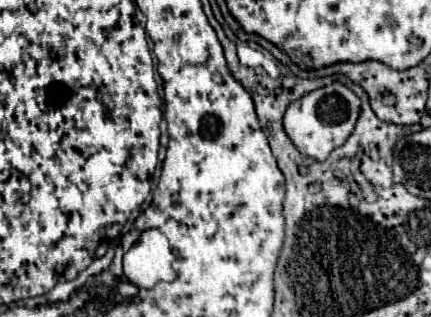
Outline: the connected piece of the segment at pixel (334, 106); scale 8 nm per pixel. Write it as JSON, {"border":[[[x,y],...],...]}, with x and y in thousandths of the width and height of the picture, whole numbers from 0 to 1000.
{"border":[[[773,259],[675,322],[657,372],[657,404],[698,486],[745,511],[768,486],[773,467],[791,461],[810,435],[833,366],[833,334],[833,309],[805,271],[796,271],[791,259]]]}

